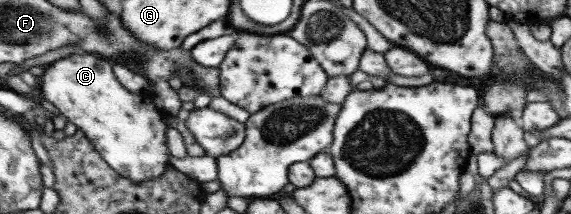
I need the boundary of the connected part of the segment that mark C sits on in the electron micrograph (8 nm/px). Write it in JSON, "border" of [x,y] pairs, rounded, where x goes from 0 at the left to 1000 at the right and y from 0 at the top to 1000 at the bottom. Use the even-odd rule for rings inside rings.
{"border":[[[128,248],[77,313],[70,421],[81,472],[156,640],[210,818],[235,855],[277,832],[299,752],[287,678],[291,584],[264,449],[217,416],[217,393],[201,355],[200,313],[175,262]]]}

